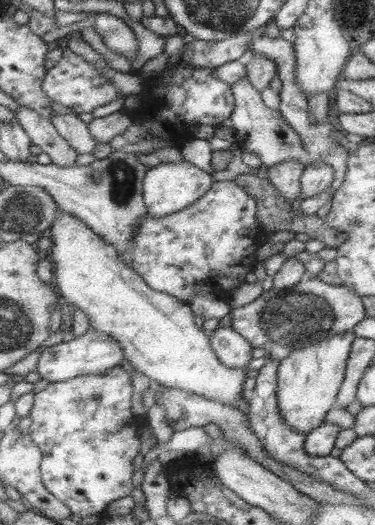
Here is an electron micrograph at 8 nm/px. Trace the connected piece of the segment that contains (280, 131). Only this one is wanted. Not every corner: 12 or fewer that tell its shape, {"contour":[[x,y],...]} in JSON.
{"contour":[[246,76],[230,85],[233,139],[267,168],[309,165],[297,133]]}

